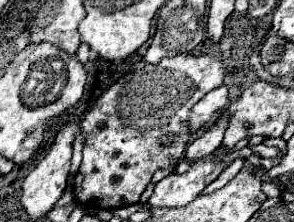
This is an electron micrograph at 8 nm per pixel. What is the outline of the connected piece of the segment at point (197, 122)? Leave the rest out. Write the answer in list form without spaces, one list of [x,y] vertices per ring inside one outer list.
[[[212,90],[208,92],[208,96],[204,96],[196,108],[192,108],[190,112],[190,126],[188,126],[188,134],[196,134],[198,130],[202,130],[206,124],[210,124],[228,104],[228,90]]]

